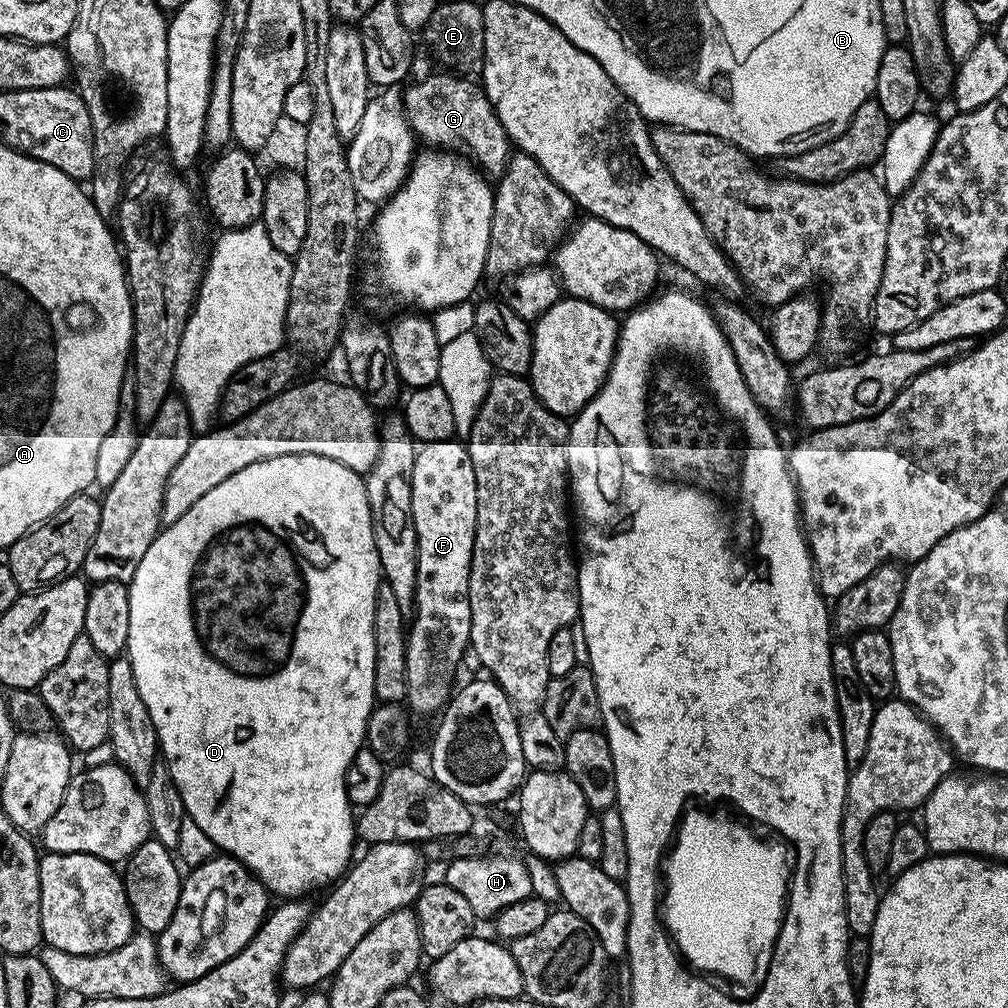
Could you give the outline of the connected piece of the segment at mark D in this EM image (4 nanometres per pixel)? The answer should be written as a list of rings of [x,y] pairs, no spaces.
[[[290,454],[270,458],[262,462],[254,462],[238,474],[230,474],[226,482],[218,482],[210,494],[202,494],[178,522],[161,527],[157,536],[150,542],[150,548],[138,563],[131,583],[128,584],[130,594],[130,634],[128,635],[128,647],[126,655],[130,666],[134,670],[134,682],[138,685],[138,694],[142,694],[142,702],[146,702],[146,710],[150,710],[150,722],[154,722],[156,742],[162,763],[170,770],[170,778],[174,778],[174,786],[178,786],[178,794],[182,794],[184,811],[202,831],[214,841],[221,853],[230,855],[235,860],[241,860],[248,871],[253,872],[261,880],[269,893],[280,895],[280,898],[300,898],[303,892],[312,892],[323,884],[335,885],[336,881],[348,871],[353,863],[352,847],[358,844],[356,835],[356,821],[354,809],[346,794],[346,770],[359,748],[365,747],[368,735],[368,719],[374,707],[376,695],[374,694],[374,598],[378,586],[382,582],[380,575],[380,563],[378,562],[378,550],[374,546],[374,530],[370,522],[370,508],[364,489],[364,476],[361,473],[350,470],[330,458],[322,458],[314,454]]]

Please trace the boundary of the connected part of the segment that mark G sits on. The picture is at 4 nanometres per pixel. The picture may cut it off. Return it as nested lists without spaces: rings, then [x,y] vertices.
[[[455,74],[440,75],[444,76],[428,76],[421,84],[409,83],[403,89],[408,126],[421,141],[424,139],[428,143],[425,145],[463,154],[475,161],[489,177],[498,178],[508,165],[510,141],[494,106],[475,79]]]

